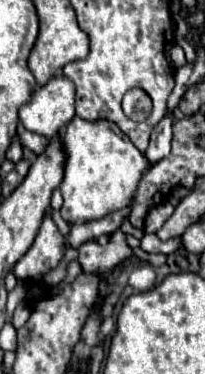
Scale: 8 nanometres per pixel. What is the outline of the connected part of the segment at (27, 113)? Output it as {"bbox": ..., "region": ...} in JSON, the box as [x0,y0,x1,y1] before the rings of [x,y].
{"bbox":[20,76,74,138],"region":[[[54,76],[46,86],[38,86],[32,100],[20,108],[20,122],[26,130],[52,138],[58,134],[68,120],[74,118],[74,84],[66,76]]]}

